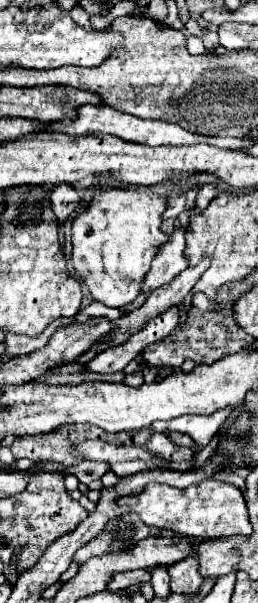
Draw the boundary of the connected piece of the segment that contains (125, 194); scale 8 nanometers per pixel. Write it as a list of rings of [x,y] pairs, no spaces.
[[[96,189],[90,207],[82,215],[78,215],[72,223],[72,267],[76,277],[80,277],[86,283],[94,301],[104,303],[106,307],[124,307],[138,297],[140,283],[144,275],[150,271],[152,259],[156,257],[160,247],[168,241],[168,237],[160,229],[164,209],[166,209],[164,197],[150,197],[150,193],[128,189],[110,189],[110,191]]]

